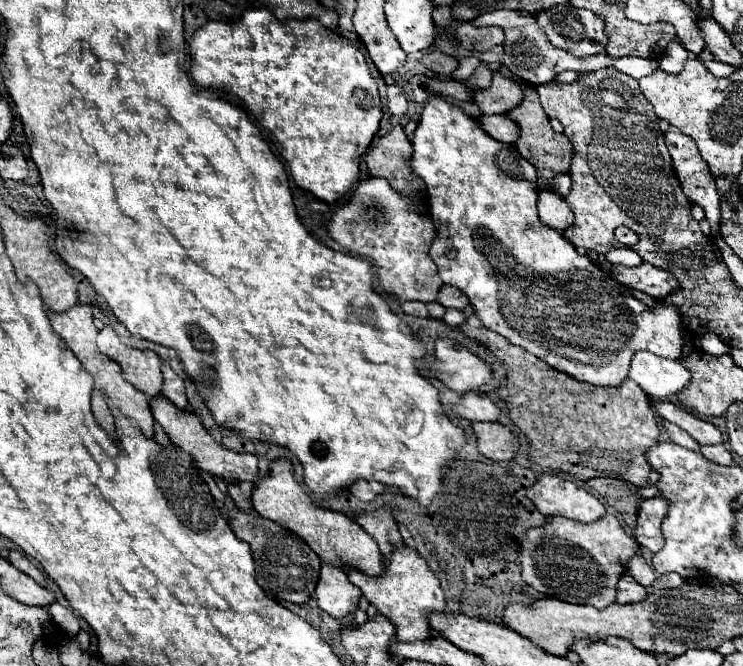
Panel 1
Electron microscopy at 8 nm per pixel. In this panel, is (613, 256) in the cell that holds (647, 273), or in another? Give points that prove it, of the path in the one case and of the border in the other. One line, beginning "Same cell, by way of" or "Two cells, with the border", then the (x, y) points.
Two cells, with the border (609, 266), (623, 265), (628, 267), (637, 267), (640, 266), (644, 261)

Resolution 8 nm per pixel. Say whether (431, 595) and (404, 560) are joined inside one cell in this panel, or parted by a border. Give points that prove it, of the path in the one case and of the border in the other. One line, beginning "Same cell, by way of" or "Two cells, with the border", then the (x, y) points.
Same cell, by way of (418, 583)

